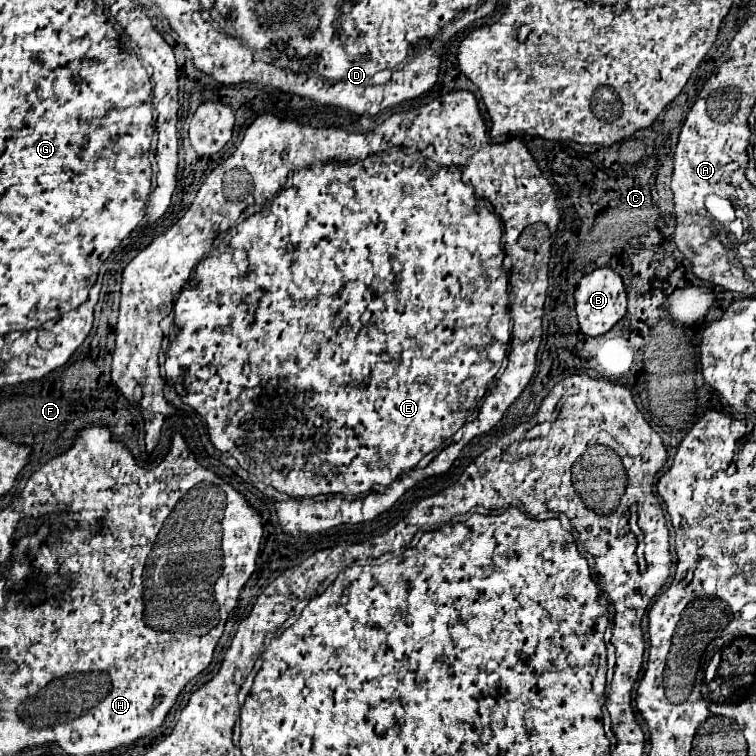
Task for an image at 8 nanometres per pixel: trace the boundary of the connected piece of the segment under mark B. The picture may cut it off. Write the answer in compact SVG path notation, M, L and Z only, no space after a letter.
M610 267L595 269L583 277L575 291L575 309L579 327L585 335L603 335L607 333L627 312L627 293L625 285Z

